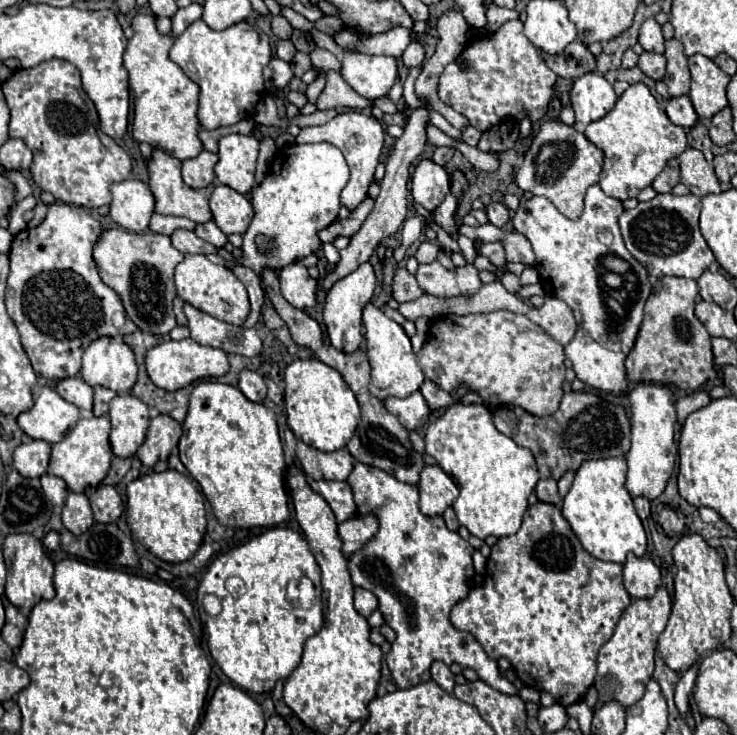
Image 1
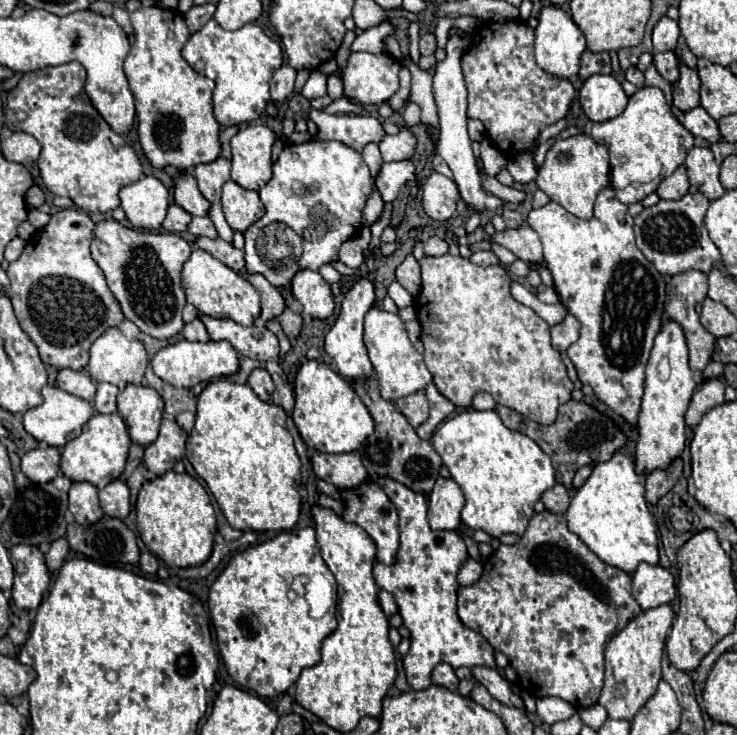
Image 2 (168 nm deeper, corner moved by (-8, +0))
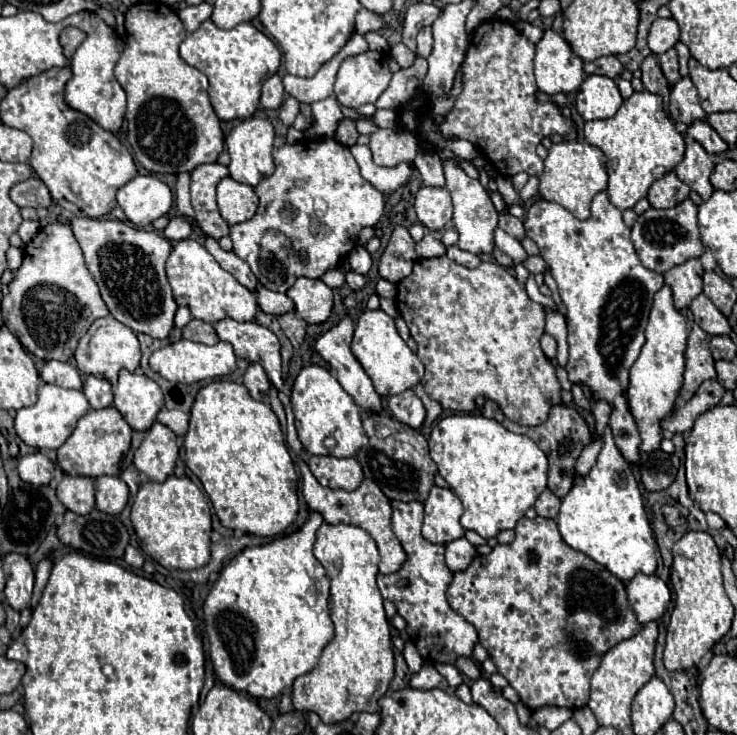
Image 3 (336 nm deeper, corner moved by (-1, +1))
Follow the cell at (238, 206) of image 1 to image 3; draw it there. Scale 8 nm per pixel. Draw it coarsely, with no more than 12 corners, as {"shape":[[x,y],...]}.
{"shape":[[231,176],[217,186],[217,204],[229,226],[249,220],[257,196]]}

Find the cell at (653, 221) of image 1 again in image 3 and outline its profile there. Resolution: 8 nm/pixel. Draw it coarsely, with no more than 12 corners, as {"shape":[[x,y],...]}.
{"shape":[[697,206],[649,208],[631,228],[641,264],[665,274],[699,258]]}

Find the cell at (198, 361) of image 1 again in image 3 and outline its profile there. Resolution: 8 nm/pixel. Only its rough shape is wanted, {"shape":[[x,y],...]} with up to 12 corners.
{"shape":[[179,340],[149,364],[171,382],[193,384],[237,368],[229,342]]}

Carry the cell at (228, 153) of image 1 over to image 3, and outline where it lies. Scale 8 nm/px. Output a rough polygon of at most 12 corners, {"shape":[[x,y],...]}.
{"shape":[[267,118],[237,124],[225,144],[233,180],[257,186],[275,170]]}

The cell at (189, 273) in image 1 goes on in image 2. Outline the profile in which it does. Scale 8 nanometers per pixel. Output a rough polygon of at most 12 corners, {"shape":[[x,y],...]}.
{"shape":[[202,249],[184,263],[186,301],[252,325],[260,293]]}

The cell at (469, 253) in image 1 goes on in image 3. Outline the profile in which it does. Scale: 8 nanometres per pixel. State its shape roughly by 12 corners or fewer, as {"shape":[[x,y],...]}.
{"shape":[[547,310],[545,332],[557,340],[557,362],[567,366],[567,324]]}

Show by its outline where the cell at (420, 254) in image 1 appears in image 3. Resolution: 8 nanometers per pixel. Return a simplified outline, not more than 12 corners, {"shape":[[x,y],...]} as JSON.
{"shape":[[425,232],[417,242],[419,258],[445,254],[443,232]]}

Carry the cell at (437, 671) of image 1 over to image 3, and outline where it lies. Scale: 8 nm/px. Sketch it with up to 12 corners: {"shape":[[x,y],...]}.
{"shape":[[425,664],[409,686],[419,690],[447,690],[445,678]]}

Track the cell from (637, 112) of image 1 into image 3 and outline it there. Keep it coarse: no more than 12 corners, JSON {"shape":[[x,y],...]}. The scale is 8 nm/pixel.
{"shape":[[647,90],[585,122],[607,194],[633,208],[673,172],[685,140]]}

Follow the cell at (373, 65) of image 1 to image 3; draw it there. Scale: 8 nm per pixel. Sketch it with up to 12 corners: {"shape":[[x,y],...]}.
{"shape":[[389,54],[341,62],[335,98],[347,108],[375,102],[389,86]]}

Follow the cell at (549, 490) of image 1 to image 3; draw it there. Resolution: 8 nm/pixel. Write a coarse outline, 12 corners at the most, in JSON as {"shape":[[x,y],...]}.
{"shape":[[551,490],[539,494],[533,508],[555,520],[561,500]]}

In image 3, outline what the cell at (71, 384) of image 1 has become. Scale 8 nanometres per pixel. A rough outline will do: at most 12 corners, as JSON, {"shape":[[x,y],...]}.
{"shape":[[47,360],[41,378],[49,384],[79,390],[77,368],[69,362]]}

